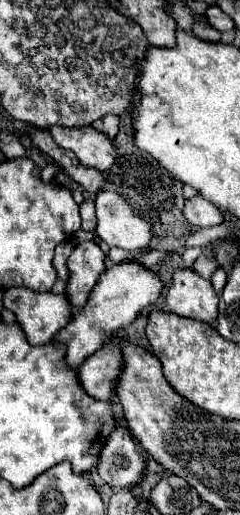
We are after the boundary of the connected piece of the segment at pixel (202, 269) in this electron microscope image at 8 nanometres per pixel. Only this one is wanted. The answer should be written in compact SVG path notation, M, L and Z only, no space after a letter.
M203 251L203 255L195 261L193 269L195 269L201 277L211 279L211 275L213 275L215 269L217 269L217 263L215 263L215 259L213 259L213 255L211 255L209 251Z

